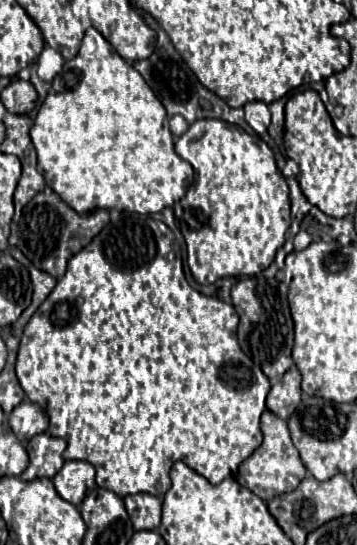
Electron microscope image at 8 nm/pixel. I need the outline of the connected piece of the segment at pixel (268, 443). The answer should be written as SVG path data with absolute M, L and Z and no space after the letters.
M265 410L261 416L261 432L263 432L263 444L261 448L257 448L241 466L237 472L237 482L241 486L245 486L247 490L251 490L253 494L257 494L263 502L269 502L275 496L281 496L289 490L295 490L299 486L299 482L307 476L307 470L299 458L299 452L295 450L291 436L289 436L289 428L287 422L277 418L273 412Z

